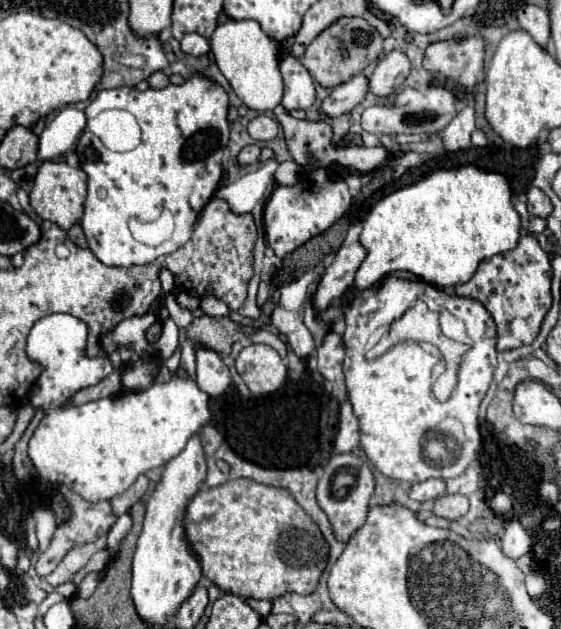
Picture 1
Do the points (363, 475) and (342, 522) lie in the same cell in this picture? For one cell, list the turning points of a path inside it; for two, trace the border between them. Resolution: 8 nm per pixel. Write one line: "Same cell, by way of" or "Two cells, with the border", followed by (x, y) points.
Same cell, by way of (355, 508)

